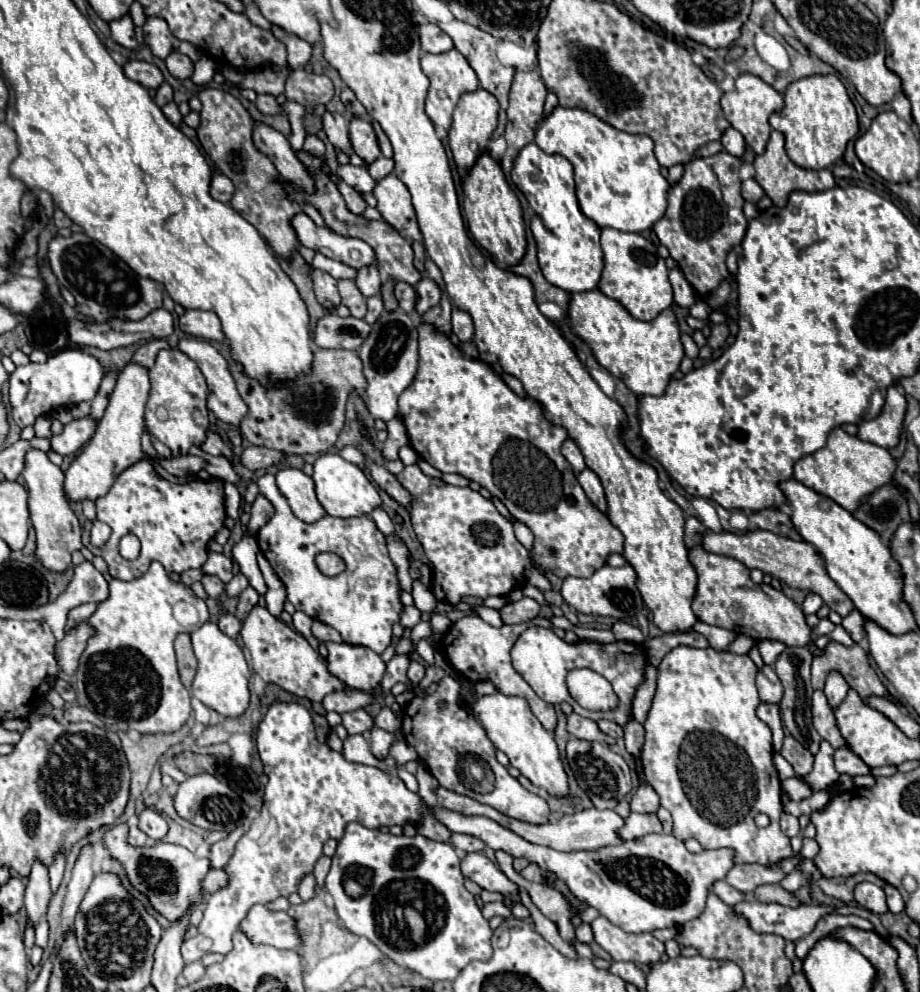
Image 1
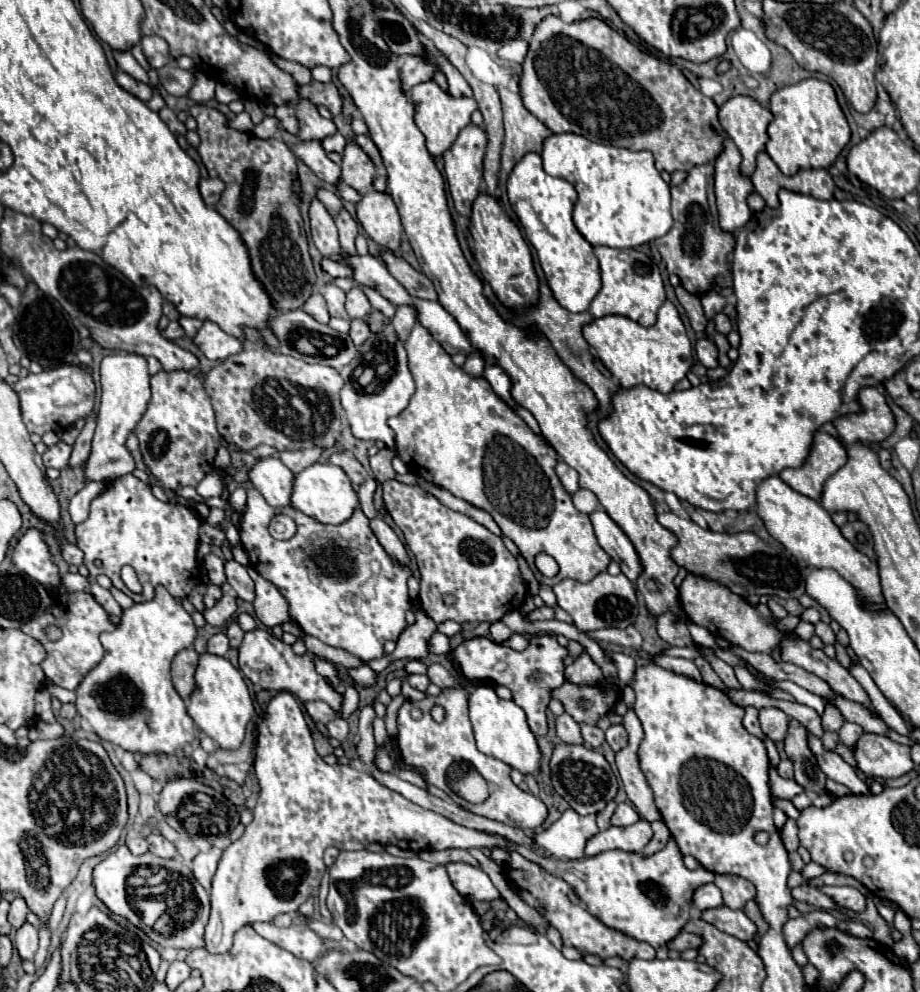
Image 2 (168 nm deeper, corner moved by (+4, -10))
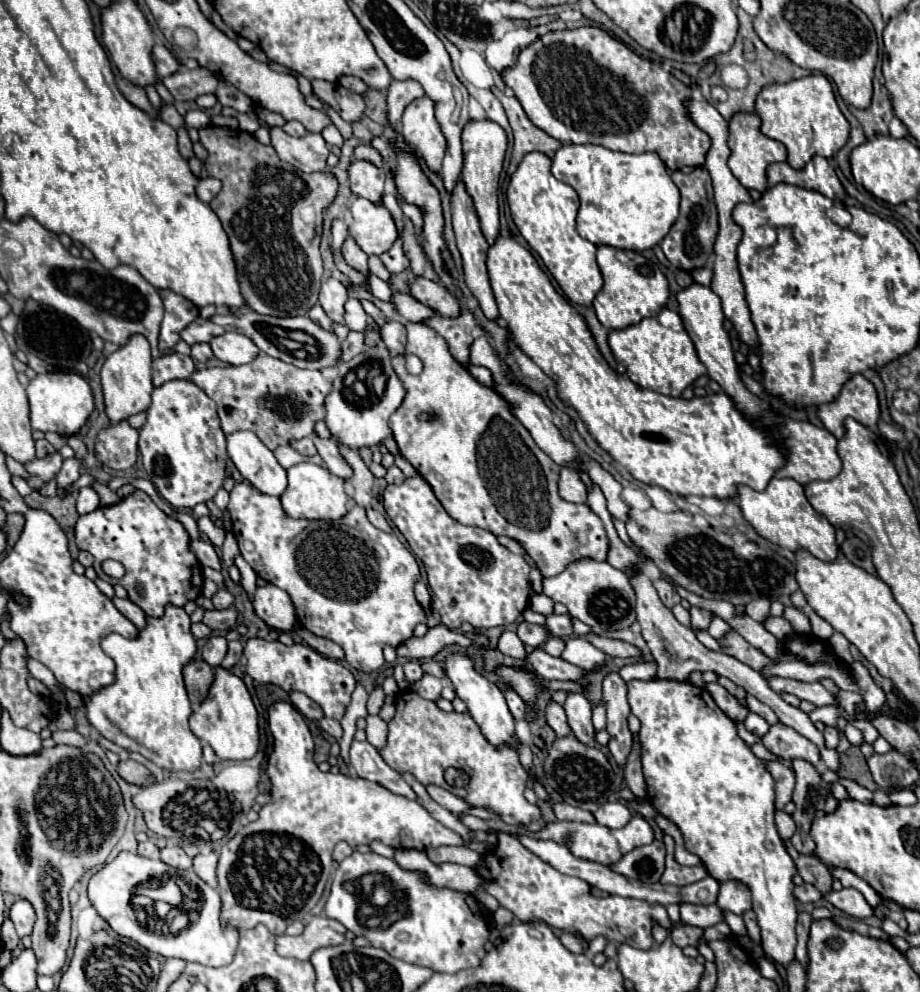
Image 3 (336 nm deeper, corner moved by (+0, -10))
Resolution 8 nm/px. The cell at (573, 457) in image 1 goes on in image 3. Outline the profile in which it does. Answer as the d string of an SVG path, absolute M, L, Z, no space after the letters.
M567 467L561 469L559 495L561 495L561 499L565 499L569 503L585 503L587 501L587 489L585 489L581 477L575 471L567 471Z

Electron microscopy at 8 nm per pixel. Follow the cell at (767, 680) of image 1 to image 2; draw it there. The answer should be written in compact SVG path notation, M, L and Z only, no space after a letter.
M763 707L763 709L759 709L761 729L763 729L763 733L771 741L783 741L785 739L787 719L789 717L781 709L777 709L777 707Z

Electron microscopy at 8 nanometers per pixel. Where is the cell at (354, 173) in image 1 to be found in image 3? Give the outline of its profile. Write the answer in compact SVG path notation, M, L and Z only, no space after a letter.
M269 127L271 147L285 163L291 163L303 173L323 171L327 167L329 147L319 133L307 133L305 137L291 137L281 127Z

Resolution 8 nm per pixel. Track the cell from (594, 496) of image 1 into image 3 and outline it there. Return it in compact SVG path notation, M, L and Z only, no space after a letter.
M639 573L635 577L631 577L631 585L635 587L635 593L637 593L637 621L641 625L641 633L643 633L643 639L647 641L647 647L653 655L653 659L657 661L657 679L671 679L671 681L689 681L689 675L693 671L715 671L723 677L729 677L733 683L737 683L739 687L747 689L753 697L757 697L761 703L769 705L777 717L781 719L781 723L793 727L797 733L801 733L803 737L807 737L809 741L813 741L819 749L821 749L821 755L823 755L823 763L835 771L839 769L839 753L837 751L827 751L827 747L823 747L823 735L815 729L815 725L811 723L811 719L807 717L807 713L803 713L801 709L795 709L791 705L787 705L779 693L771 691L771 687L767 687L767 681L765 677L747 667L745 663L739 663L737 659L731 659L729 655L723 655L721 651L715 653L715 651L709 651L705 645L701 645L695 637L695 633L687 627L683 627L673 615L671 611L661 603L651 579L645 575L645 573Z

